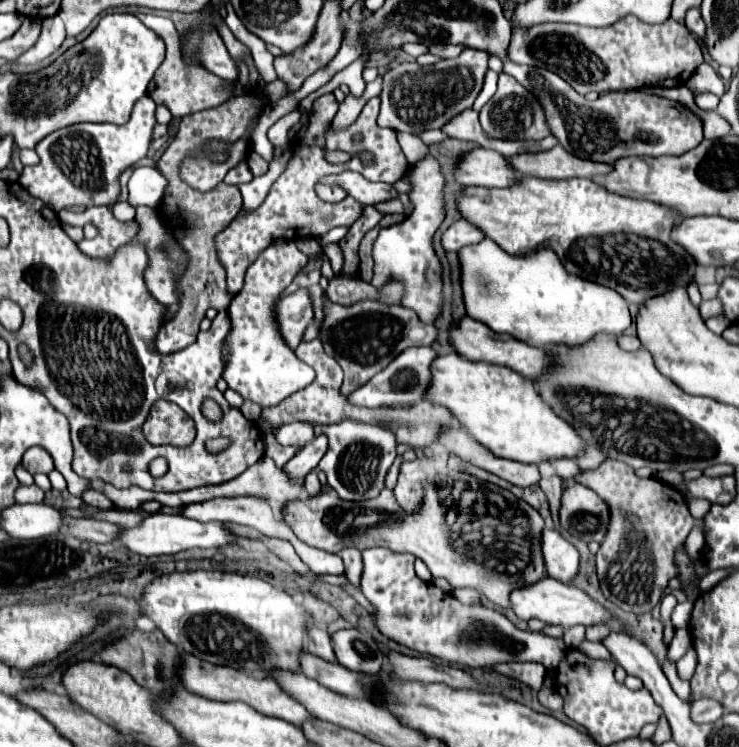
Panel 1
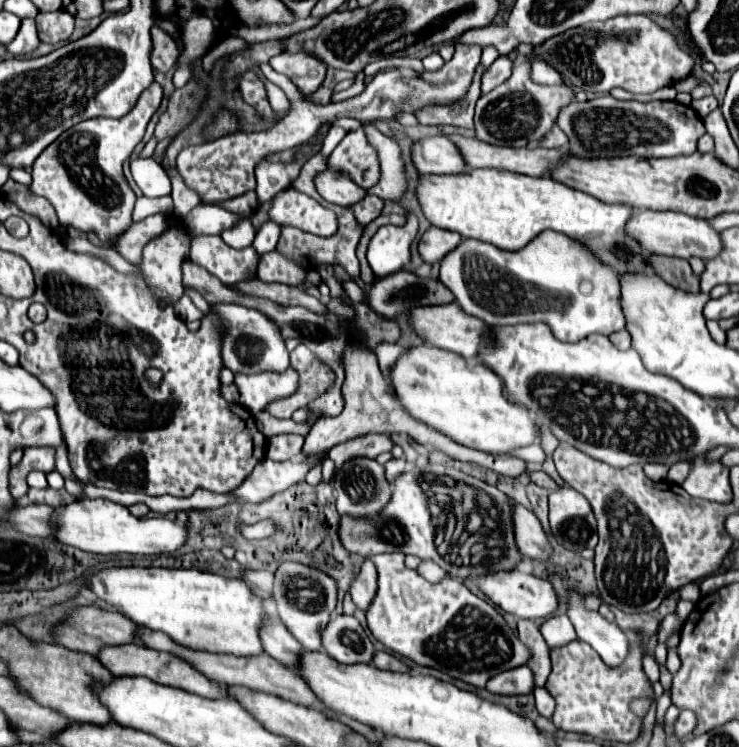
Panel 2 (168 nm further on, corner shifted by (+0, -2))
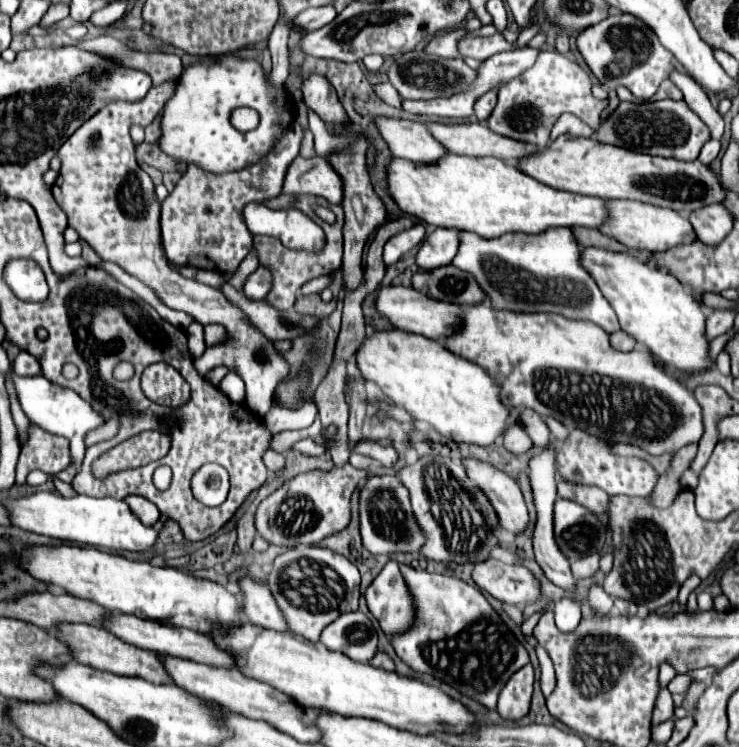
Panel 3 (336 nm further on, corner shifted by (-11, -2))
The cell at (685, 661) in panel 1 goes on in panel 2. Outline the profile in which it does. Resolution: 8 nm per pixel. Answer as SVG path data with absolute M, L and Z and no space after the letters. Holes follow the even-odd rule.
M665 690L659 698L657 698L657 724L663 724L663 714L665 710L671 706L671 692Z

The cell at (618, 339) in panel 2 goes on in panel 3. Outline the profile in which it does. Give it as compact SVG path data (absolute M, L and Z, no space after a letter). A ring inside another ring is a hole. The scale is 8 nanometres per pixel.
M622 330L612 332L610 342L612 342L614 350L620 350L620 352L630 352L636 346L636 340L632 336L628 336L626 332L622 332Z

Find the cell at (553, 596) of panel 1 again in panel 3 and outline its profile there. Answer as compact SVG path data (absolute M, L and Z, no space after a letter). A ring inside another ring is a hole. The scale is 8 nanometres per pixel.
M488 558L478 562L472 570L472 580L476 586L496 600L516 606L532 604L538 598L538 580L524 566L512 566Z

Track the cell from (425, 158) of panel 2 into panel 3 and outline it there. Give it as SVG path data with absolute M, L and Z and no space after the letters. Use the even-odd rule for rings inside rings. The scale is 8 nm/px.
M376 118L374 124L390 152L398 158L406 158L416 164L432 164L446 154L444 146L440 146L440 142L428 134L422 122L402 118Z

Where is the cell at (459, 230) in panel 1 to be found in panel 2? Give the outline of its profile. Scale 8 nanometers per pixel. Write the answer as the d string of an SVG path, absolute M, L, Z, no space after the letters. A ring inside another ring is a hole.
M431 226L419 242L419 252L425 262L433 264L433 262L443 260L453 248L457 248L461 244L461 240L463 240L463 236L457 232Z

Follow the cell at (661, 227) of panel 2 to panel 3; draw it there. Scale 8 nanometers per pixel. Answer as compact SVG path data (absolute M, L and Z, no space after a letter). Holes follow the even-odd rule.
M606 200L608 206L608 222L600 226L602 234L616 238L630 250L648 250L648 252L664 252L678 244L690 244L696 240L694 228L688 218L676 210L636 202L636 200Z

